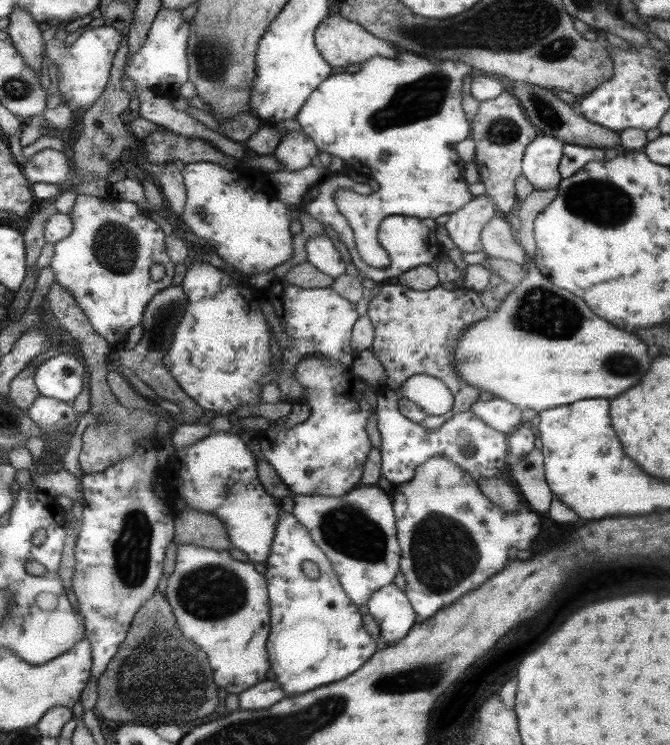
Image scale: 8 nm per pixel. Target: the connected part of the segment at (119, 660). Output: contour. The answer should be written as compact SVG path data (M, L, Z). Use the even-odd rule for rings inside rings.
M154 590L154 594L138 608L121 648L97 682L97 694L95 711L101 719L146 724L150 728L156 728L158 724L192 722L212 714L218 706L218 686L214 684L206 654L196 644L182 638L176 614L168 598L159 590Z

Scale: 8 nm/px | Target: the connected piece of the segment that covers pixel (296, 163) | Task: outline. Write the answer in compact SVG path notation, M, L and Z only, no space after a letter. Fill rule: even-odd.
M288 130L272 155L282 162L280 166L284 170L296 171L310 166L312 158L319 153L317 145L306 132Z

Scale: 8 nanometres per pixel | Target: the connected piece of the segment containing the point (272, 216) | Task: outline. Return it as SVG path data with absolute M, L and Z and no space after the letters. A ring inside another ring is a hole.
M209 162L186 163L182 173L187 191L182 221L196 236L212 244L226 264L251 277L293 257L293 235L289 229L293 220L300 220L300 208L289 209L278 200L267 174L244 166L230 170ZM196 209L202 209L202 218Z

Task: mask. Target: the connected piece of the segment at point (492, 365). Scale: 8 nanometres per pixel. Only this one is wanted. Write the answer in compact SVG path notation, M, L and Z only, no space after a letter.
M532 266L532 270L527 268L527 275L515 285L496 312L492 311L492 315L472 324L461 334L456 349L452 351L452 367L458 370L466 384L490 392L520 410L530 408L539 413L586 398L616 398L632 388L632 384L636 386L648 372L648 354L646 346L634 334L620 332L606 320L598 318L580 298L558 288Z

